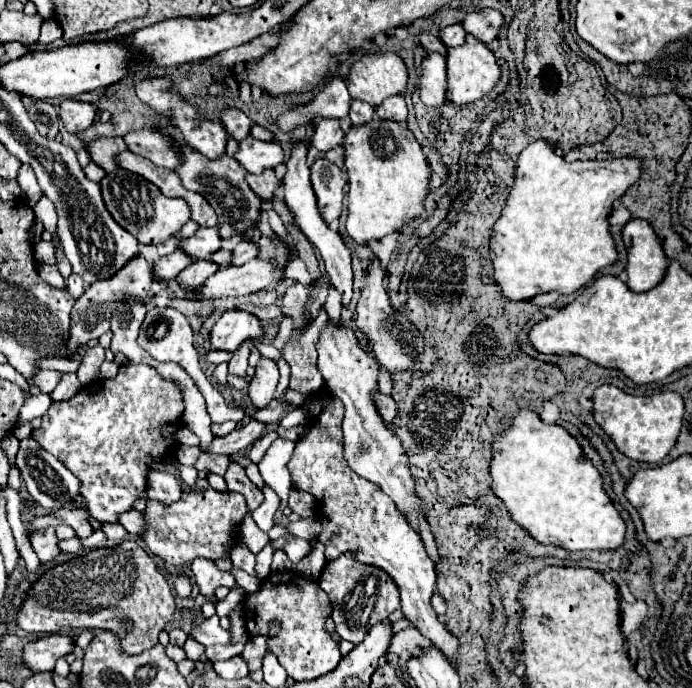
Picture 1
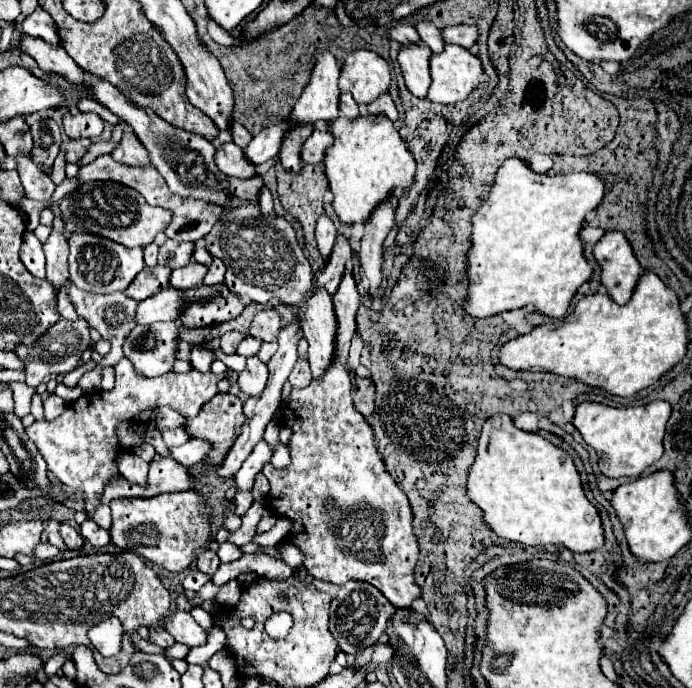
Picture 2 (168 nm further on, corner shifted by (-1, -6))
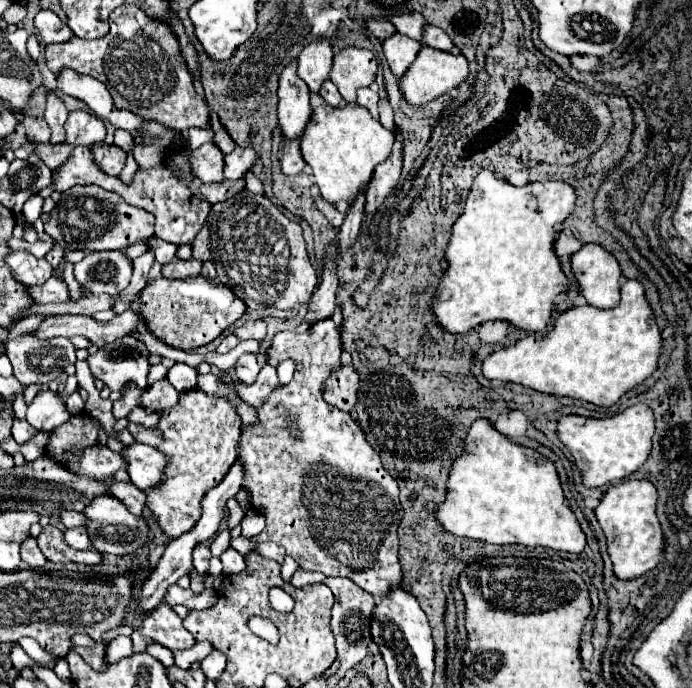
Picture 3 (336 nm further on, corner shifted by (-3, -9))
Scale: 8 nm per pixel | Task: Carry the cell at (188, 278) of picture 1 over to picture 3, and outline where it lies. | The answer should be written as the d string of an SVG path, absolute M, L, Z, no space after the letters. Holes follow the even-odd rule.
M191 258L191 260L175 260L163 266L163 276L165 278L191 278L201 274L201 262Z

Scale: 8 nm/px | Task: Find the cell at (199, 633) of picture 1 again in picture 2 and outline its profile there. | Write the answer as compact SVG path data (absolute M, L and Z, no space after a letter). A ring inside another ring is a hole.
M177 611L175 615L165 617L163 625L175 637L177 643L197 647L197 645L205 645L205 641L207 641L207 631L203 631L197 625L197 621L191 617L191 613L187 613L187 611Z

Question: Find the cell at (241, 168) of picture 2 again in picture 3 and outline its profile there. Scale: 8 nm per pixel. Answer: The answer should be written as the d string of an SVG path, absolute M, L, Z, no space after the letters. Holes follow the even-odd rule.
M207 142L197 150L191 150L191 172L195 172L195 178L203 184L221 182L223 180L223 154L213 144Z

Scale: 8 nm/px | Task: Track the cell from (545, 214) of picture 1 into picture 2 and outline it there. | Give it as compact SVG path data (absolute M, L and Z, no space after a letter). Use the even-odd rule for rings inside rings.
M519 157L507 159L495 175L491 193L473 217L473 247L467 253L471 285L465 311L473 317L491 317L503 311L535 305L537 311L549 317L563 317L577 289L593 275L593 263L585 257L585 245L579 233L585 227L585 215L601 205L605 189L607 181L597 173L533 173L527 161Z

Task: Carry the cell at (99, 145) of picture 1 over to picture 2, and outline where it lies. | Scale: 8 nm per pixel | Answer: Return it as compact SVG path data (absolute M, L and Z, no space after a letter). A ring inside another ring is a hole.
M73 139L73 141L69 141L69 143L63 143L67 161L71 161L71 163L81 161L81 159L83 159L83 155L89 151L89 147L91 147L91 145L93 145L93 141L91 141L91 139Z

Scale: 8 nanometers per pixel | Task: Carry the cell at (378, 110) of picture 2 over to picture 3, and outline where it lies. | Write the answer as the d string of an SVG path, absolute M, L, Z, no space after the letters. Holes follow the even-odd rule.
M359 88L357 92L357 104L359 106L365 106L373 118L379 118L377 116L377 102L379 102L379 94L369 90L369 88Z

